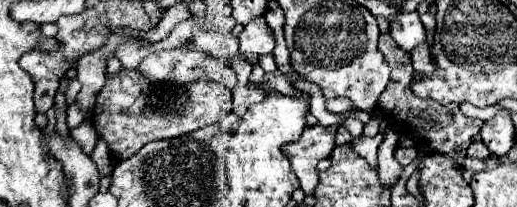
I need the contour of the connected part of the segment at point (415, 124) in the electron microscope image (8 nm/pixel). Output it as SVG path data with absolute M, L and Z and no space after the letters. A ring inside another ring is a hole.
M380 33L378 39L378 49L384 55L386 63L390 65L390 81L380 95L380 101L376 105L376 111L388 121L390 127L400 129L404 135L414 139L416 147L426 147L432 153L440 155L450 155L458 167L462 167L468 143L472 143L472 137L478 135L482 121L480 119L470 119L466 117L458 105L438 105L436 101L428 99L418 99L410 91L410 75L412 75L412 63L410 63L410 53L404 53L404 49L396 47L396 41L388 33Z

